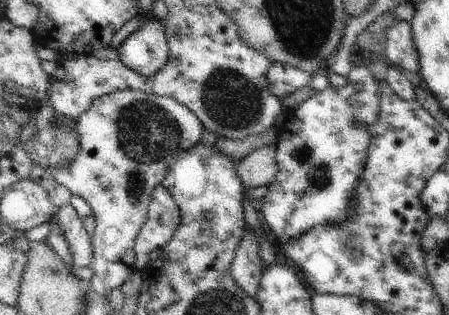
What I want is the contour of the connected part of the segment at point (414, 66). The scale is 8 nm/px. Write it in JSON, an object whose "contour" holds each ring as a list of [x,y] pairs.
{"contour":[[[411,21],[394,22],[394,26],[388,30],[386,36],[386,59],[389,63],[396,64],[402,70],[408,70],[410,74],[420,74],[418,64],[418,52],[414,44]]]}

